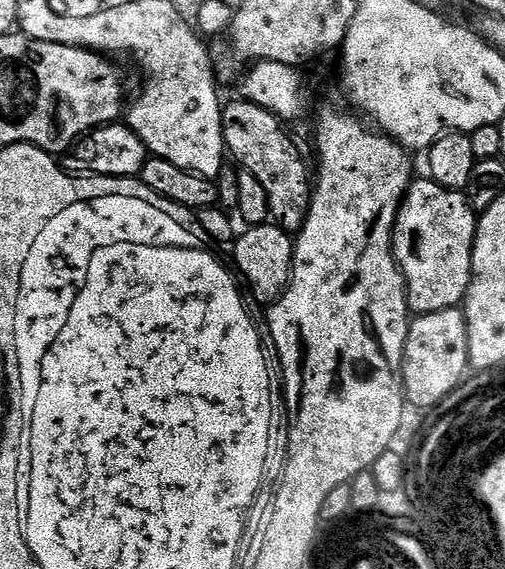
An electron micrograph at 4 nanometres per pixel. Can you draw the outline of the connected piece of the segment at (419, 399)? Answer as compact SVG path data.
M461 307L440 310L423 316L415 315L410 322L408 338L402 355L402 385L406 399L413 407L433 410L448 394L467 379L470 368L468 326Z

